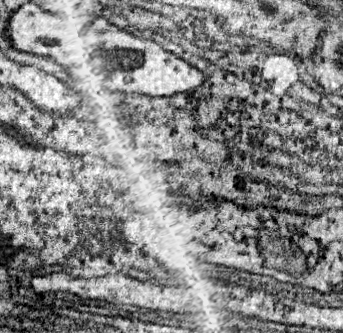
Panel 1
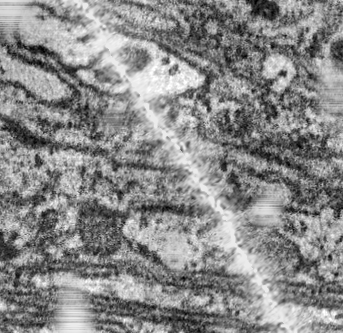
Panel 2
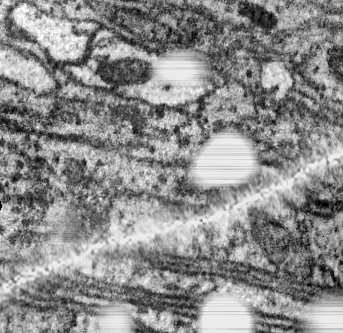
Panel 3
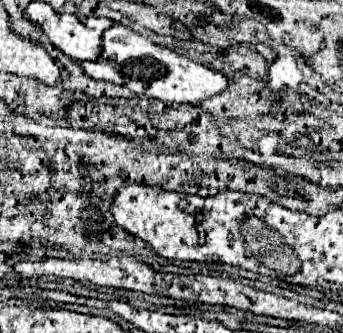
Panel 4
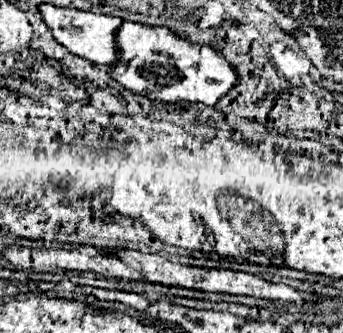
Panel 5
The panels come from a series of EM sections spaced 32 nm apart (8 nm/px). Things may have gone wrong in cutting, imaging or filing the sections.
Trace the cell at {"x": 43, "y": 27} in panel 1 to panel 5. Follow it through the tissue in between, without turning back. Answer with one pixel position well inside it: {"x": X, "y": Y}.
{"x": 92, "y": 35}

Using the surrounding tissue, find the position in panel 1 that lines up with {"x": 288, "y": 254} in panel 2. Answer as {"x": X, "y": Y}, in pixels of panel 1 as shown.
{"x": 291, "y": 253}

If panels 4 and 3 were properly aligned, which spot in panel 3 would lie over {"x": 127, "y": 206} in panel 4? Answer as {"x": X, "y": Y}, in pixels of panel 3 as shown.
{"x": 118, "y": 210}

